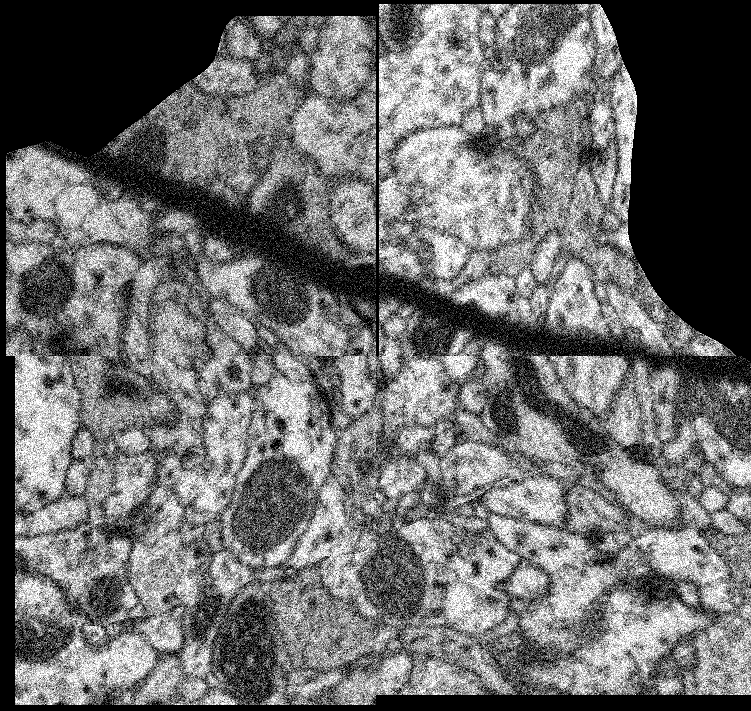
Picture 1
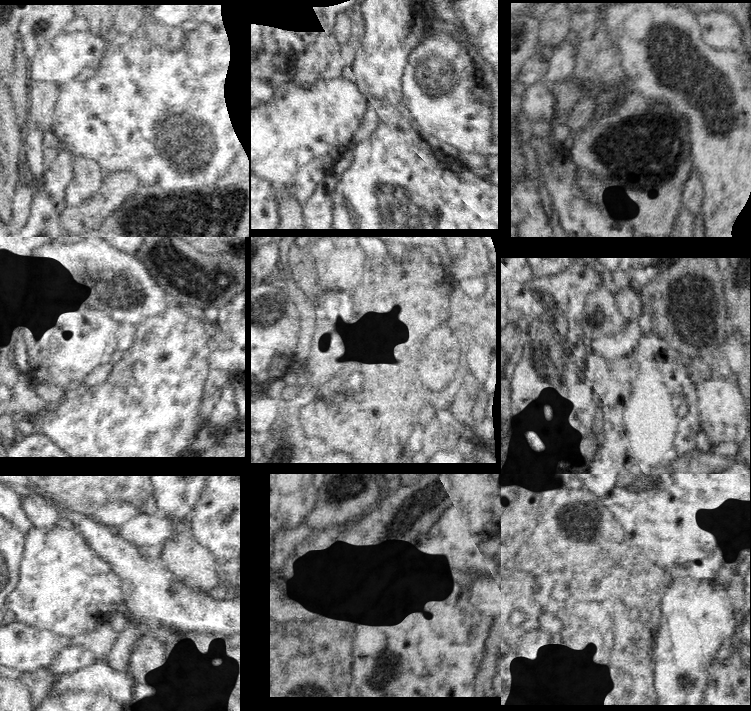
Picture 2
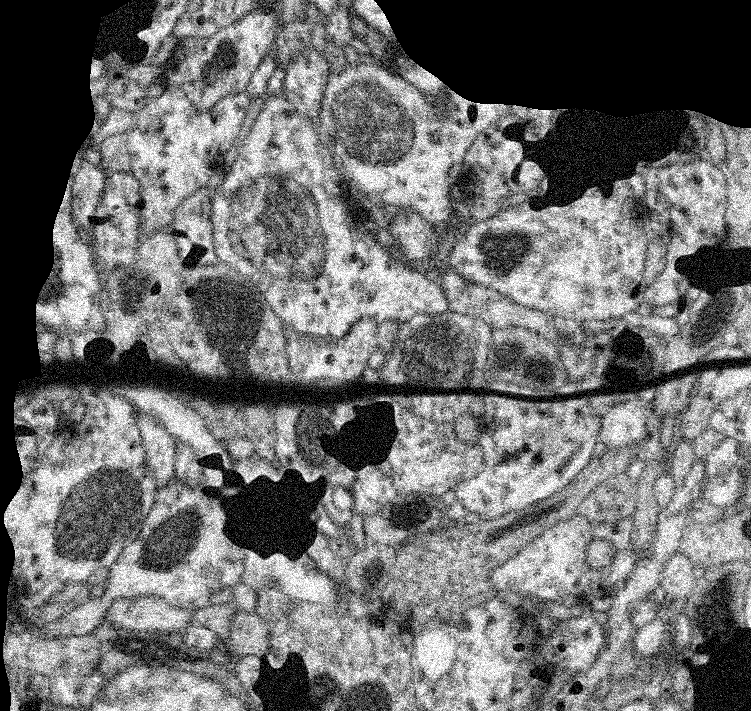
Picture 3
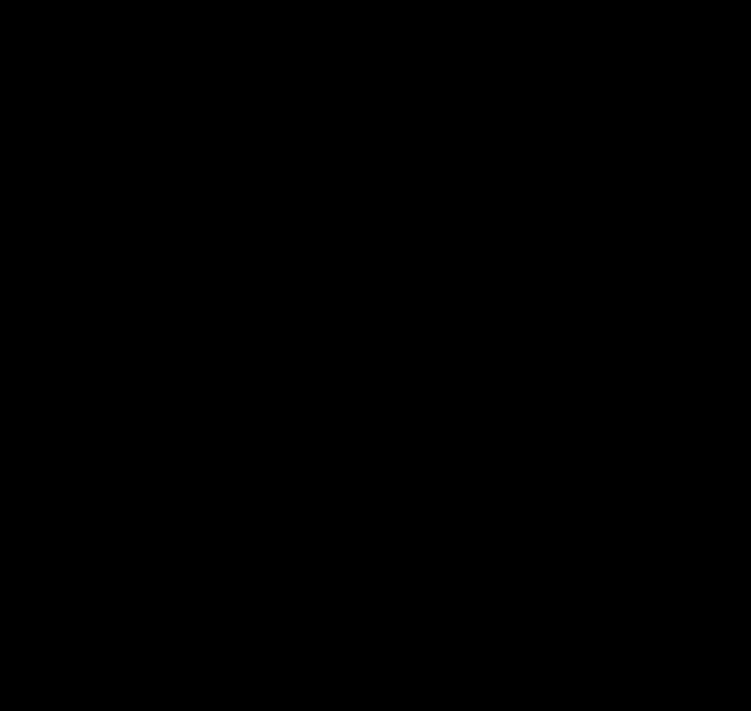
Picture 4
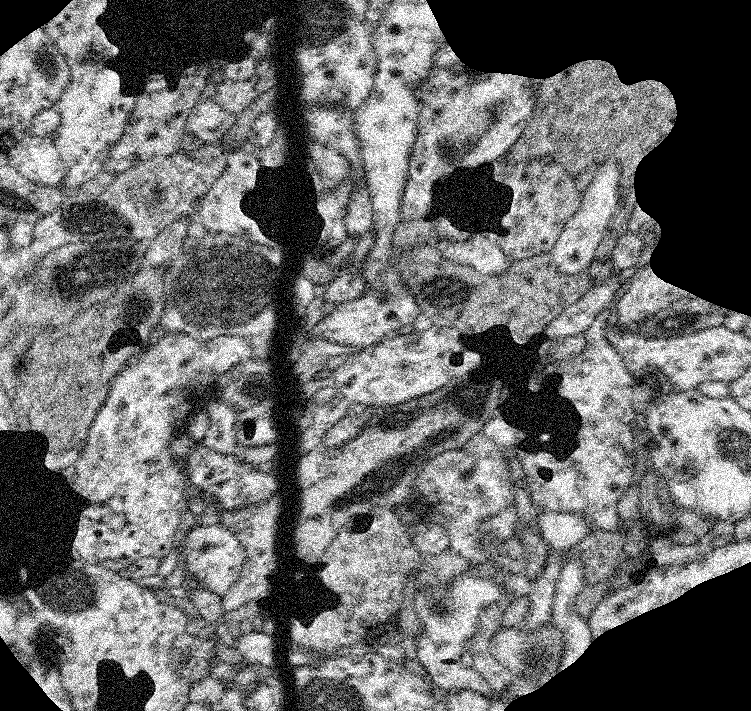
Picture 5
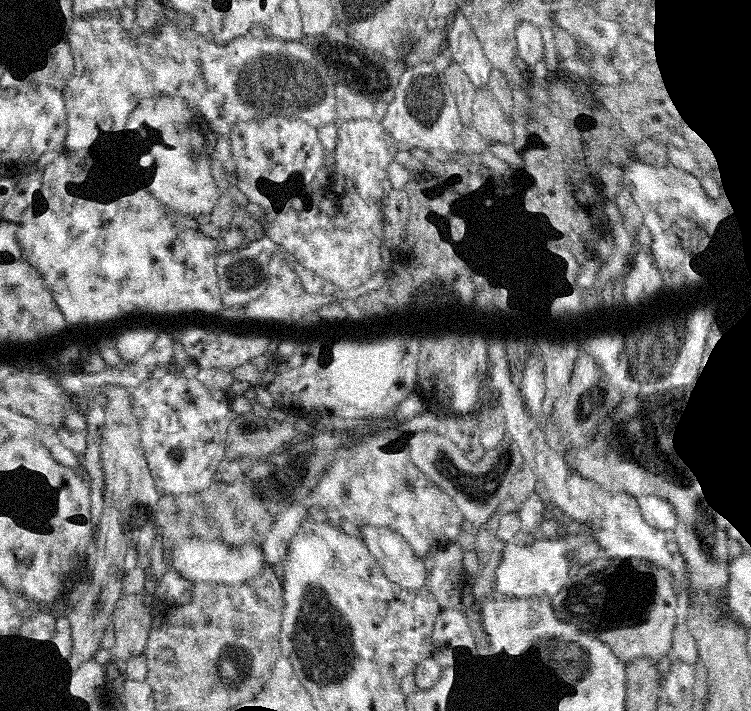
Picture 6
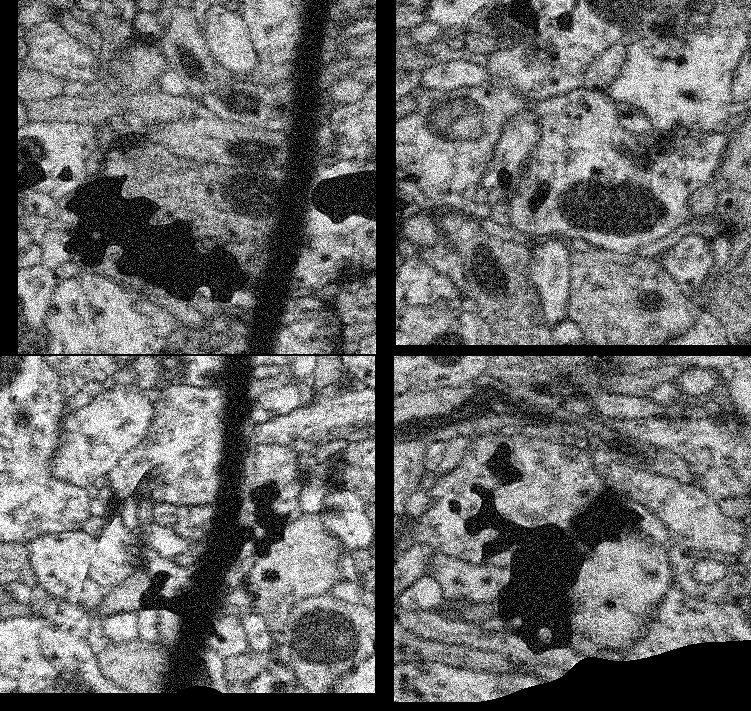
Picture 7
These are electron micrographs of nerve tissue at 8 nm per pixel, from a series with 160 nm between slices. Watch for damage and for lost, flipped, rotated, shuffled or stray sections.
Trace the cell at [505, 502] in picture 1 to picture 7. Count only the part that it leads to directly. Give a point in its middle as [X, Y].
[92, 439]

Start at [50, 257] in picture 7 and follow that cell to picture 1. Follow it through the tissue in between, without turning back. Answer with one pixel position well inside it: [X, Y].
[389, 676]

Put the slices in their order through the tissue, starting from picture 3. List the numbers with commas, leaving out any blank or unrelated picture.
3, 2, 6, 7, 5, 1

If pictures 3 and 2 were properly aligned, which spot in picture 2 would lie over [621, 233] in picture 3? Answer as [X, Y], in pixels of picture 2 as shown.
[183, 377]

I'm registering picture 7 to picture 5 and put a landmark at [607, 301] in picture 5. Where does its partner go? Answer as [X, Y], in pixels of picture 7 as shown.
[630, 409]

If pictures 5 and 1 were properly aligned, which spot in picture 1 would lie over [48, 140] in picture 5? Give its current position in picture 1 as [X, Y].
[113, 646]

